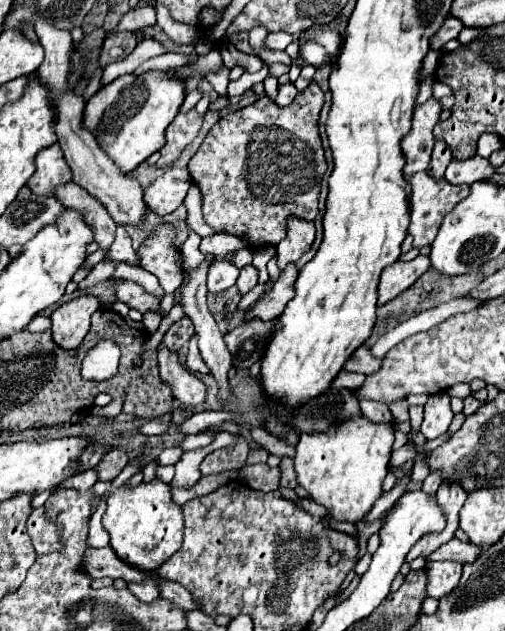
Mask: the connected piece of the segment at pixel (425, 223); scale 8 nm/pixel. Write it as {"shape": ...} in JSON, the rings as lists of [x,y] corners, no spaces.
{"shape":[[[427,171],[415,173],[409,183],[413,187],[411,189],[411,225],[409,225],[409,233],[413,235],[413,245],[415,247],[431,245],[437,237],[443,217],[469,195],[469,185],[451,185],[447,179],[431,177]]]}

